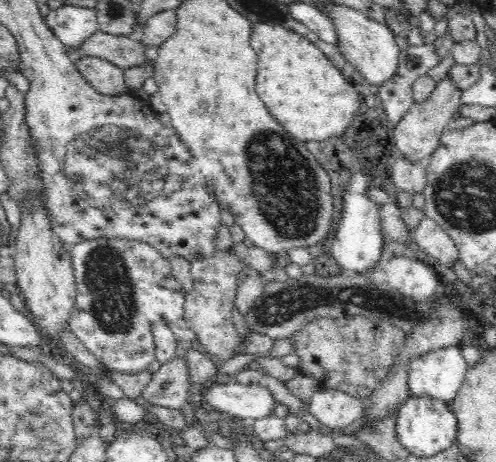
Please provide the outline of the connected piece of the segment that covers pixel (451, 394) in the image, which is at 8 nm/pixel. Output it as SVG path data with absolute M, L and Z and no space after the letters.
M460 344L428 350L408 362L408 390L416 396L454 402L468 372Z

